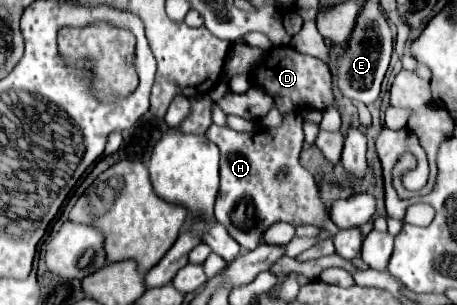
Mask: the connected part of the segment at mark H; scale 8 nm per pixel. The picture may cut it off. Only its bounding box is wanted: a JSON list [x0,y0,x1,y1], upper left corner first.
[206,109,340,251]

